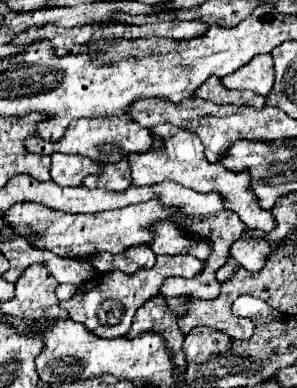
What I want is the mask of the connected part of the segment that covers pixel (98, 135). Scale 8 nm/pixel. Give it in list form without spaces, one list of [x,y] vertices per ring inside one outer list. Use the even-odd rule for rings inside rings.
[[[121,115],[121,117],[93,117],[93,119],[75,119],[71,121],[71,125],[67,127],[67,133],[63,135],[61,141],[57,143],[47,143],[37,135],[29,135],[25,141],[27,151],[31,153],[79,153],[79,155],[87,155],[93,161],[101,161],[101,163],[117,163],[119,161],[119,151],[123,155],[127,153],[145,153],[153,143],[153,137],[149,133],[149,129],[143,129],[137,121],[131,121],[131,117]]]

